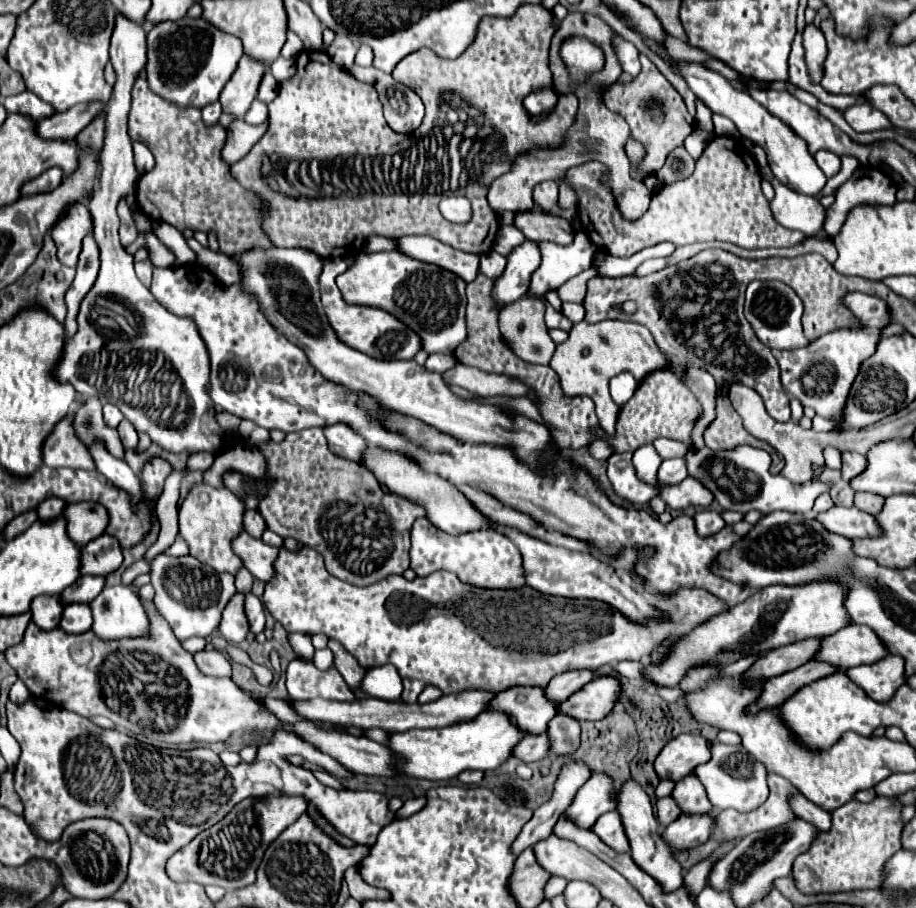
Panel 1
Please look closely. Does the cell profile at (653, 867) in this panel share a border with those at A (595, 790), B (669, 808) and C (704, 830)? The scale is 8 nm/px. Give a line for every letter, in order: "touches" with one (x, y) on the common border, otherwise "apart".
A: touches (616, 800)
B: touches (657, 821)
C: touches (664, 841)

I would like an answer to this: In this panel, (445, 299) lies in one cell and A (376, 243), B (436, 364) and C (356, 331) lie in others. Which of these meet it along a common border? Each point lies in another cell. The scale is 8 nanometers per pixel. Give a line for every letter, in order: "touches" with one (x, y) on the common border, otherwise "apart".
A: touches (378, 250)
B: touches (442, 353)
C: touches (374, 307)

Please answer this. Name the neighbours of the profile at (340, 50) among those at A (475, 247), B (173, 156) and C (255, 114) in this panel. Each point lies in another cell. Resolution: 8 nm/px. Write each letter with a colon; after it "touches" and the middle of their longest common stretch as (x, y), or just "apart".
A: touches (336, 62)
B: apart
C: apart

